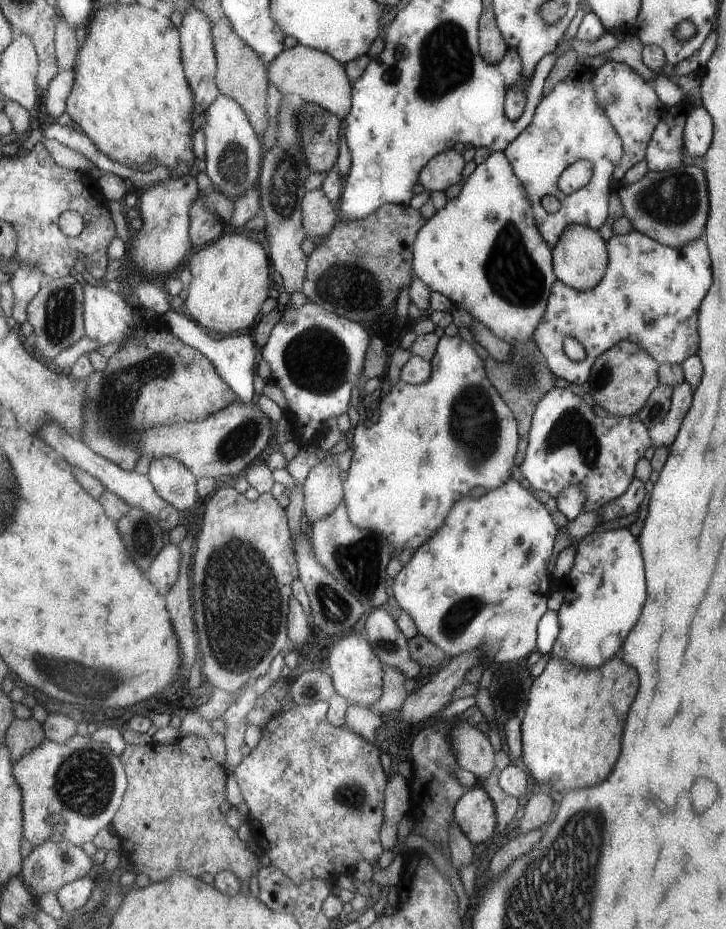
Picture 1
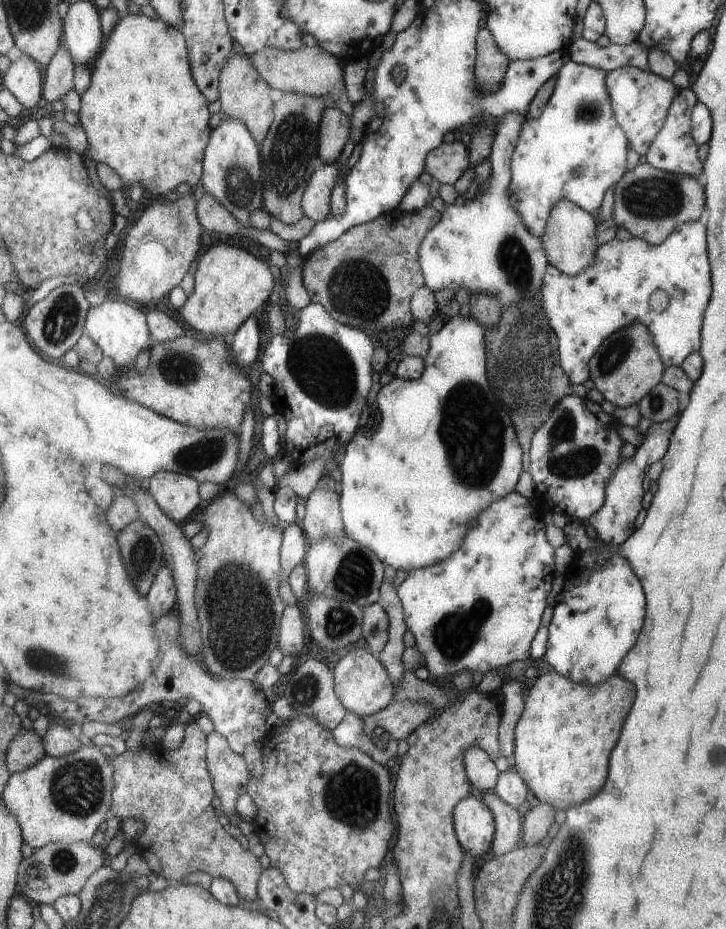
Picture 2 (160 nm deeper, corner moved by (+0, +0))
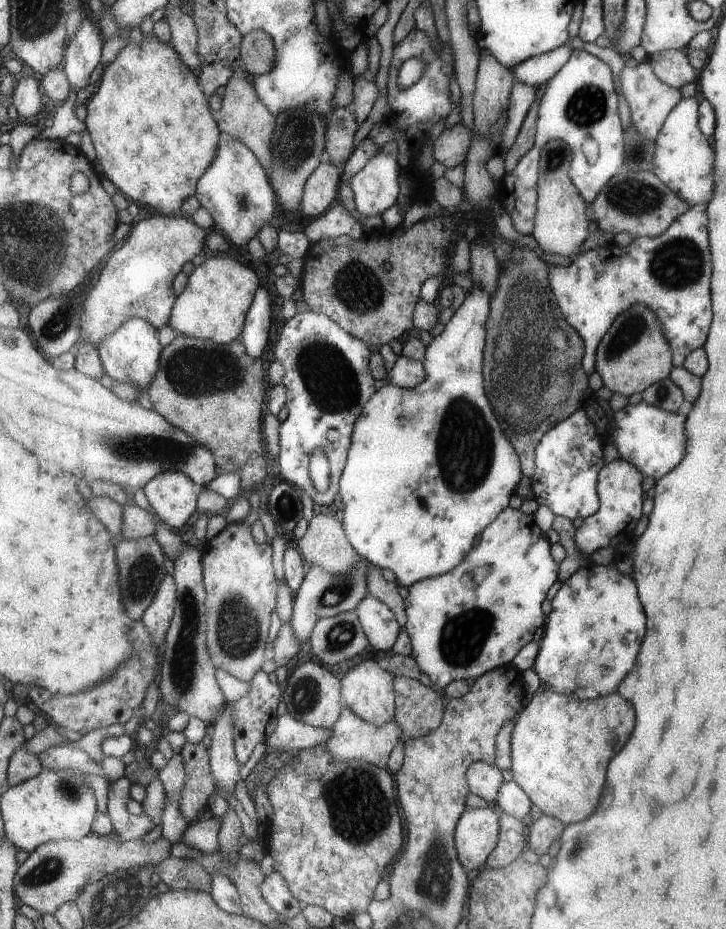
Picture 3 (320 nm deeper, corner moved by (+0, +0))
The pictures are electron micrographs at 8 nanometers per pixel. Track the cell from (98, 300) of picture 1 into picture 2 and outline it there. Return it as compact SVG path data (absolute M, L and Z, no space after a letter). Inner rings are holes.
M106 300L102 305L91 307L84 330L103 349L105 356L111 359L117 370L131 368L139 354L150 354L157 344L147 324L147 313L141 308L129 306L129 302Z

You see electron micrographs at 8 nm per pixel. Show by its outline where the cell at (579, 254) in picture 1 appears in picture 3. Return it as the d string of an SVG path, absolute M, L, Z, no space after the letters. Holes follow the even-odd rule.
M551 139L540 148L540 158L538 166L539 188L537 202L537 212L532 228L532 237L542 251L549 254L558 254L572 259L579 245L585 240L587 230L585 230L585 211L587 202L572 183L568 175L572 162L572 151L568 144L562 140Z

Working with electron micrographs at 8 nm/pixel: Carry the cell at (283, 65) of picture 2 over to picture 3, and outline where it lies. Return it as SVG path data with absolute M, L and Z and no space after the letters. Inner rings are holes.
M262 30L245 33L240 38L240 60L255 77L268 72L274 65L274 46Z

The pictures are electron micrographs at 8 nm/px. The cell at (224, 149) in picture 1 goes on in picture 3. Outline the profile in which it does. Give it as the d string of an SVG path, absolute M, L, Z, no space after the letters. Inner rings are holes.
M231 137L227 144L221 142L212 167L200 178L196 198L215 219L215 230L236 246L246 246L254 236L260 237L261 227L277 212L278 202L273 196L265 168L243 144Z

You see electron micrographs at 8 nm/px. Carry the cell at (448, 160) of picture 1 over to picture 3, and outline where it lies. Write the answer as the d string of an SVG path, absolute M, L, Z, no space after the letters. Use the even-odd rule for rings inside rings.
M460 122L444 128L433 142L434 160L446 168L463 163L470 145L470 132Z

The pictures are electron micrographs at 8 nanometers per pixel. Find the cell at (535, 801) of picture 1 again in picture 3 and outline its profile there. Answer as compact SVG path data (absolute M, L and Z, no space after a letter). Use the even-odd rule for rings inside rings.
M543 814L535 821L528 823L529 834L525 849L532 850L538 856L547 853L549 846L560 838L562 830L566 827L555 817Z

